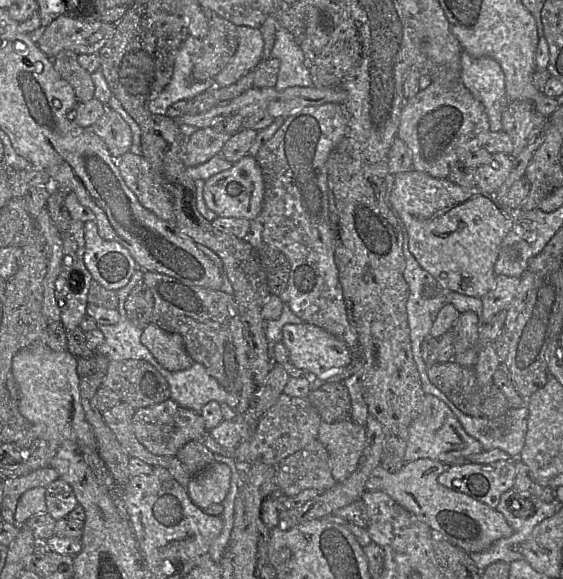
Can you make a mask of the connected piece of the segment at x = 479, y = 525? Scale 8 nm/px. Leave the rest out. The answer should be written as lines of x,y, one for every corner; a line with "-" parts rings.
429,458
408,461
396,472
389,472
379,464
371,471
365,489
385,492
399,505
425,522
437,536
469,554
484,551
495,541
510,537
513,529
501,512
438,482
439,475
447,467
448,465

